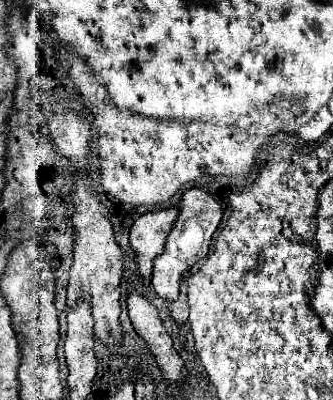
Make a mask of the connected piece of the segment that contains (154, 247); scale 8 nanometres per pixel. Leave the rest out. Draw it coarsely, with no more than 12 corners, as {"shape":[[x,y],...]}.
{"shape":[[177,207],[141,215],[129,241],[151,283],[153,261],[179,215]]}

